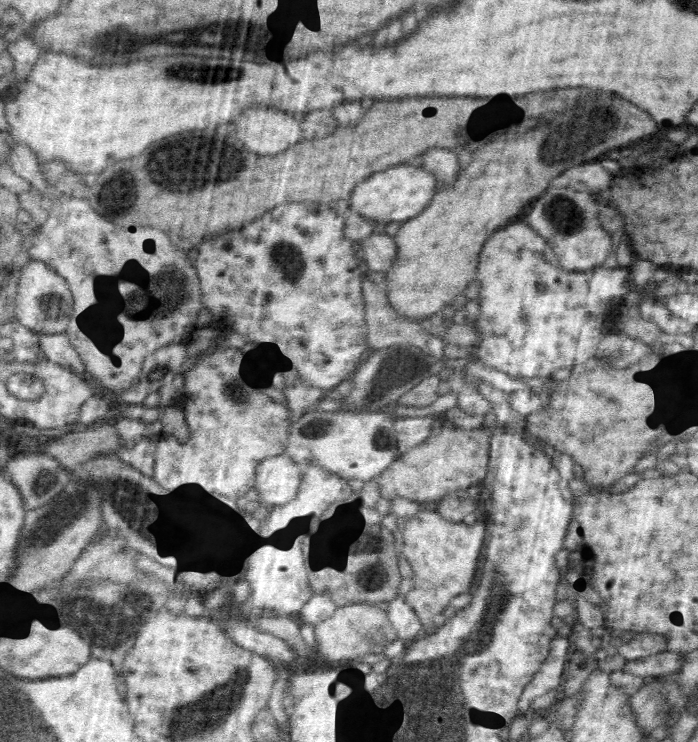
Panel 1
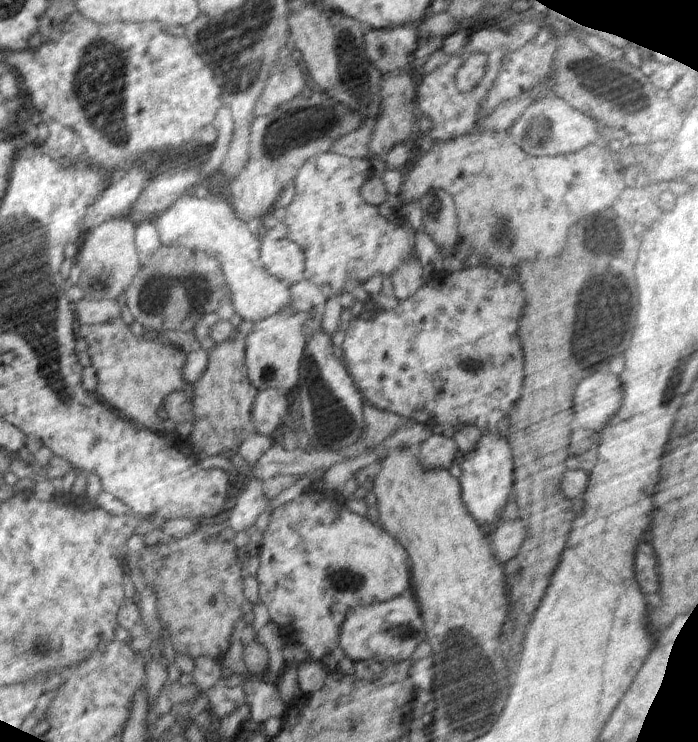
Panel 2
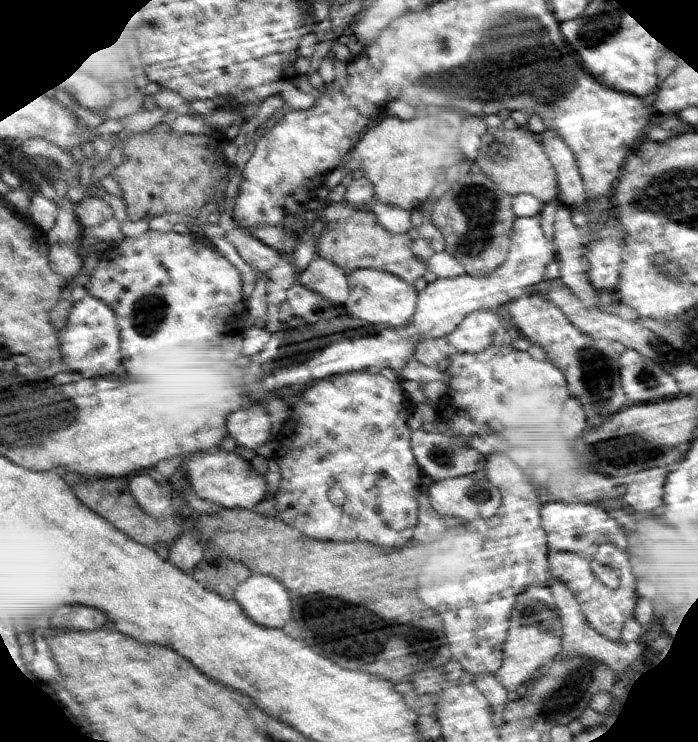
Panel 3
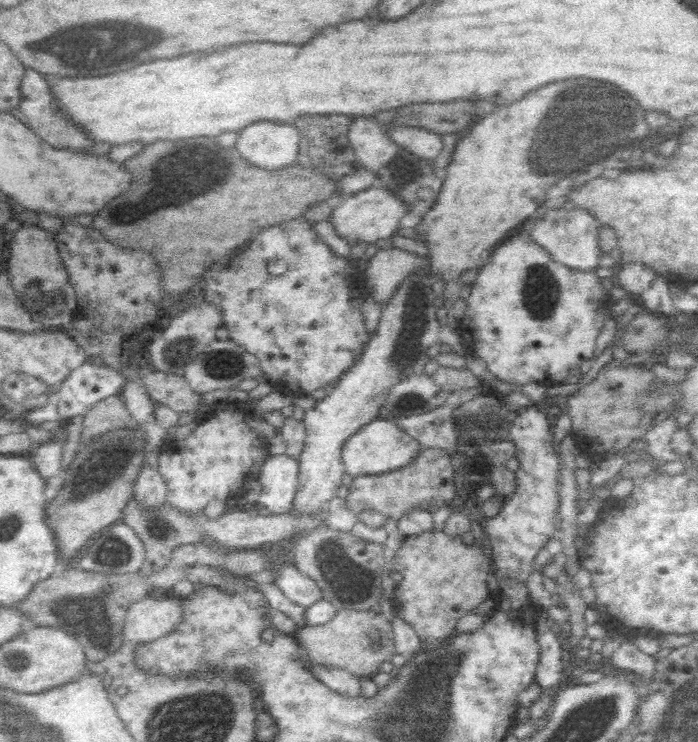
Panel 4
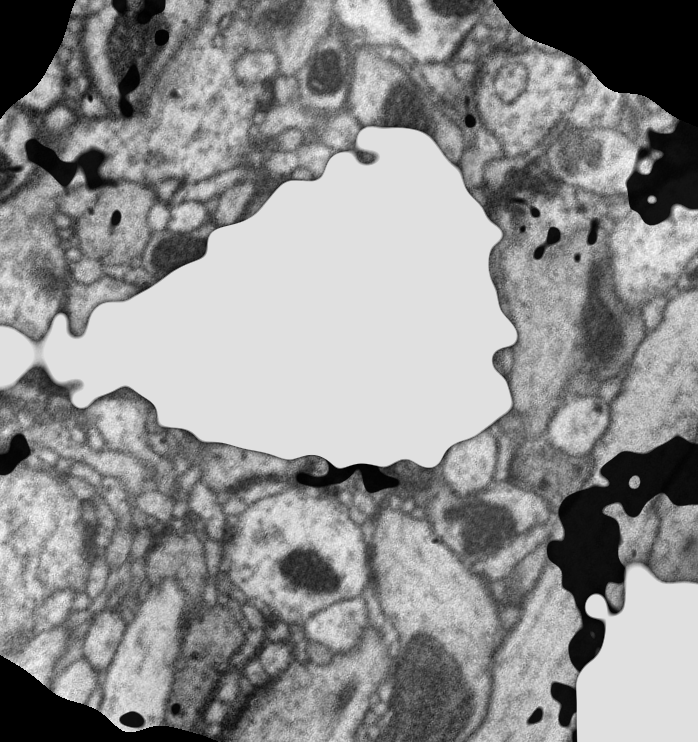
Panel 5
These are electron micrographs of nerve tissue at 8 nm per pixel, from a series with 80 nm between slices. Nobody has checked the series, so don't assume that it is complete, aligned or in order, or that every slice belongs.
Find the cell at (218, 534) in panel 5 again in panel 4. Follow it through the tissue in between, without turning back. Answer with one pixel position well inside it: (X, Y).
(446, 715)

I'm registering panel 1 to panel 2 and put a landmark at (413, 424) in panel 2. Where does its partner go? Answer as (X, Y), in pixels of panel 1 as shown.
(369, 290)

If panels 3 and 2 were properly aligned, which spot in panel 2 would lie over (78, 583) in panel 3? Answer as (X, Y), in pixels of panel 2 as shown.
(620, 583)

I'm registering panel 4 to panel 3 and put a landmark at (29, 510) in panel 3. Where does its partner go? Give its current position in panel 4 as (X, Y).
(508, 60)

